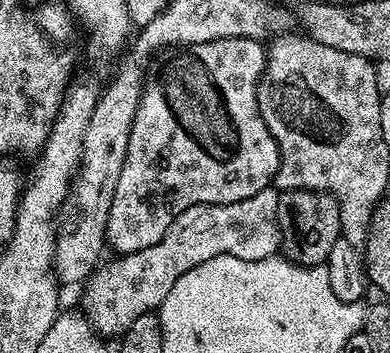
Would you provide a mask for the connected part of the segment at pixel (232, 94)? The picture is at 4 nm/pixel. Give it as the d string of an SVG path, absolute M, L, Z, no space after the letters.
M224 38L223 40L213 40L212 42L204 42L203 44L187 44L181 50L175 51L174 56L158 73L151 75L147 79L140 98L140 106L136 110L136 118L132 122L132 134L128 138L128 154L124 158L124 170L120 170L120 182L116 186L116 194L112 198L112 210L108 214L108 226L106 227L106 242L111 249L115 248L115 253L125 254L128 252L139 252L148 246L156 246L156 242L160 242L160 238L164 238L164 234L168 230L168 226L172 226L172 222L180 214L184 214L184 210L188 210L188 206L196 206L197 204L231 204L232 202L240 202L244 198L252 198L256 194L260 194L260 190L271 187L274 182L274 175L278 173L278 167L282 161L282 155L278 149L276 138L272 138L272 134L268 130L268 126L262 117L262 111L258 108L258 86L260 77L266 69L267 49L261 40L249 40L248 38Z

